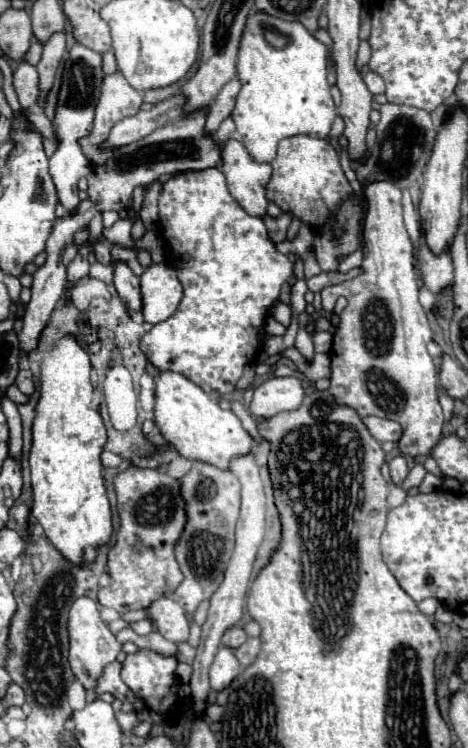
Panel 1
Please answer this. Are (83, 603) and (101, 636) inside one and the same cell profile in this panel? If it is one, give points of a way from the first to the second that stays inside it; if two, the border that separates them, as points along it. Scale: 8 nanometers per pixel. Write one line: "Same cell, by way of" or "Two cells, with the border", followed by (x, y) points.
Same cell, by way of (93, 621)

